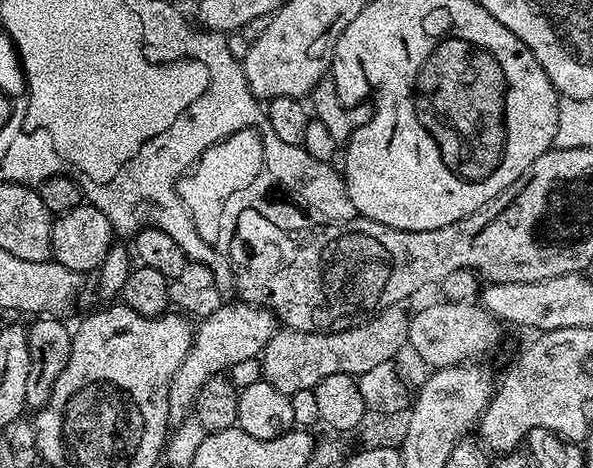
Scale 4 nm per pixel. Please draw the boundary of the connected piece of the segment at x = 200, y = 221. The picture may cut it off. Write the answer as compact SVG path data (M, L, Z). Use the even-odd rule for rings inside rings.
M252 125L250 129L240 129L234 133L222 147L216 147L204 155L198 171L192 173L192 179L176 185L176 197L182 203L184 213L188 215L191 232L196 233L202 247L214 251L232 252L232 235L236 231L236 220L242 211L258 208L264 195L264 173L268 161L269 137L265 128Z

